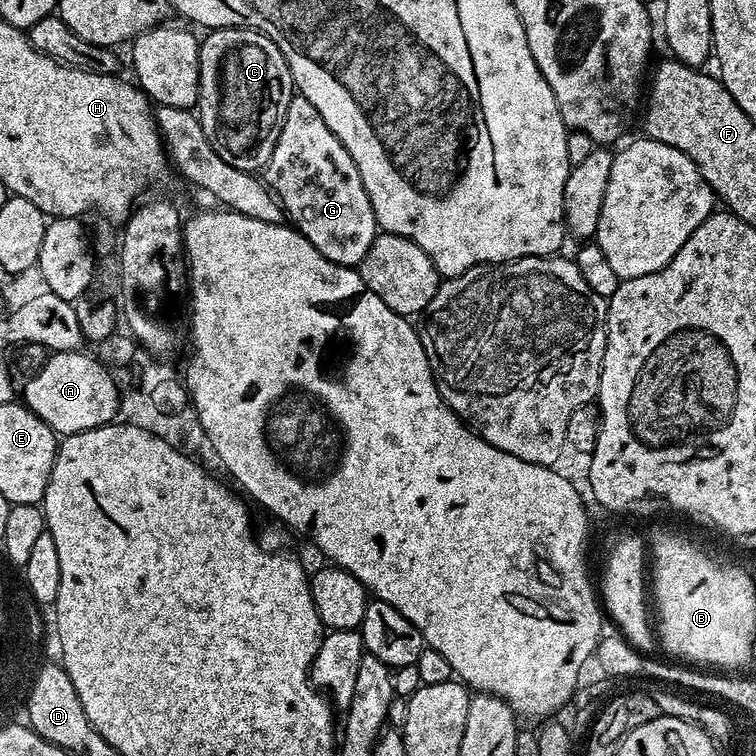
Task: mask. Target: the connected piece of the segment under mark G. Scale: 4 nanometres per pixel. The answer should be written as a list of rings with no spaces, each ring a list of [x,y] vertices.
[[[296,94],[286,110],[281,134],[262,179],[280,202],[291,227],[306,237],[330,262],[347,268],[358,266],[378,234],[374,210],[362,186],[354,158],[338,142],[334,130],[322,122],[311,102]]]

